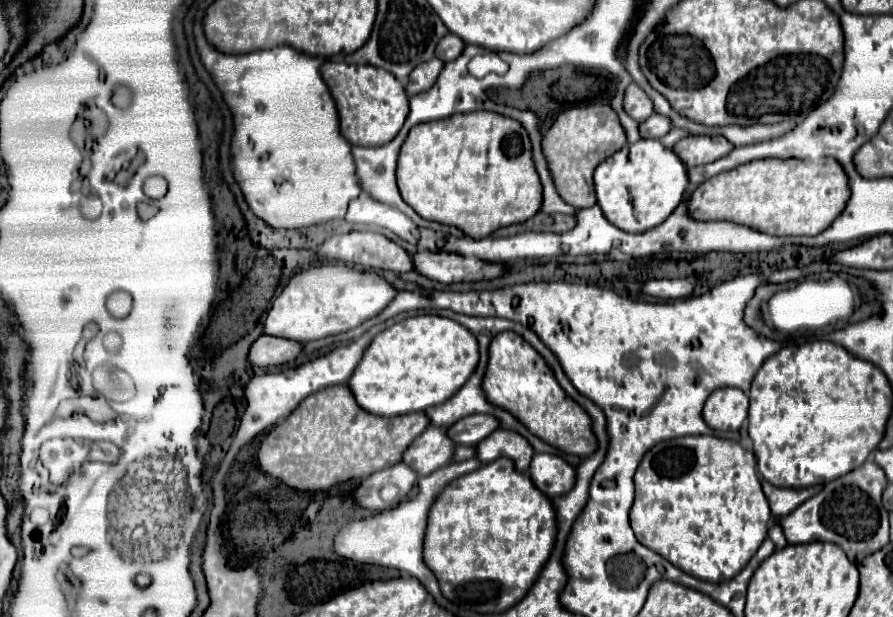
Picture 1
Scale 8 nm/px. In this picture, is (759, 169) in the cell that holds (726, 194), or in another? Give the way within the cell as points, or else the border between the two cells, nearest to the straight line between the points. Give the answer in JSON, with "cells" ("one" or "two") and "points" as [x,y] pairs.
{"cells":"one","points":[[732,187]]}

